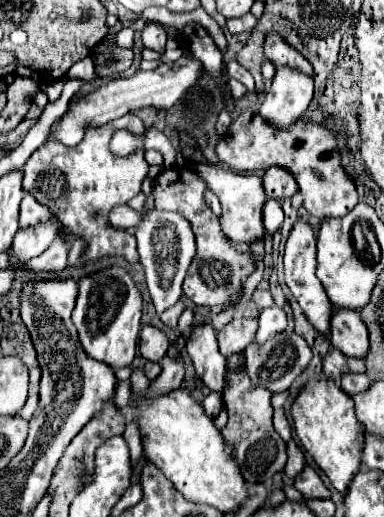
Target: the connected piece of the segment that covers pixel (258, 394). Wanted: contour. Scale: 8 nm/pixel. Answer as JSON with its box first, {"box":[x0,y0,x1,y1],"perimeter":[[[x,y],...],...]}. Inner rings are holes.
{"box":[222,365,286,483],"perimeter":[[[240,365],[238,369],[230,371],[226,375],[226,389],[222,393],[222,399],[228,407],[228,423],[222,427],[222,435],[234,443],[236,459],[240,465],[240,471],[246,479],[246,483],[266,483],[276,473],[284,471],[286,465],[286,443],[276,433],[272,425],[272,393],[262,387],[254,387],[250,377],[246,375],[246,367]]]}

